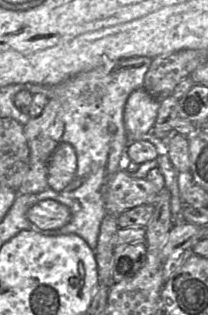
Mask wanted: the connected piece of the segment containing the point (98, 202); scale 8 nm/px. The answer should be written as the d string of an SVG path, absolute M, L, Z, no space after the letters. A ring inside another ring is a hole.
M100 168L90 174L85 184L85 191L90 192L88 199L81 202L71 203L66 197L70 191L61 191L56 194L54 201L66 205L71 212L71 220L68 224L59 229L39 230L43 235L66 235L76 234L84 239L92 250L95 250L98 243L98 235L103 217L106 214L104 203L104 185L107 179L113 174L107 174L105 168Z

